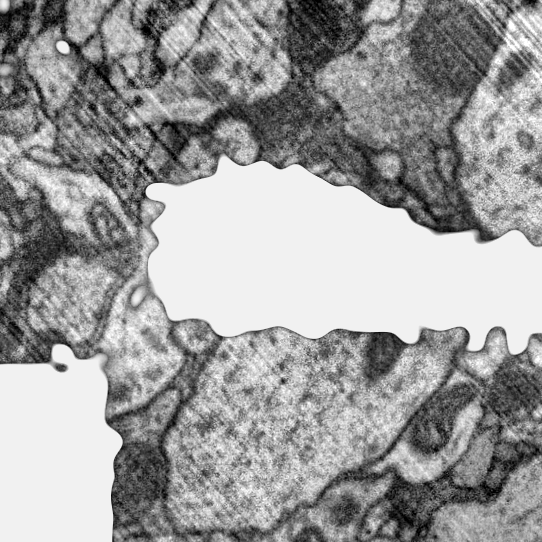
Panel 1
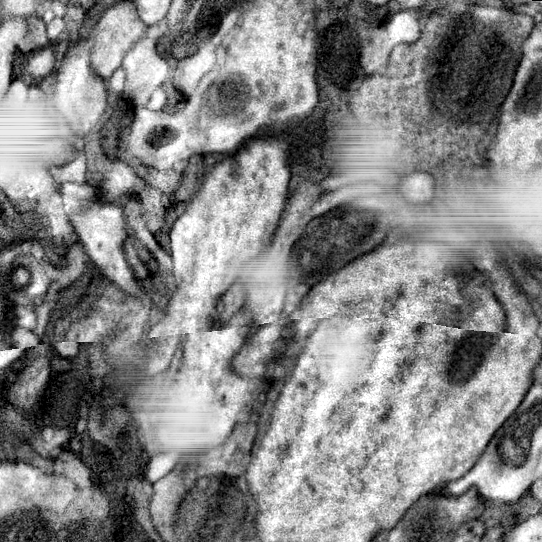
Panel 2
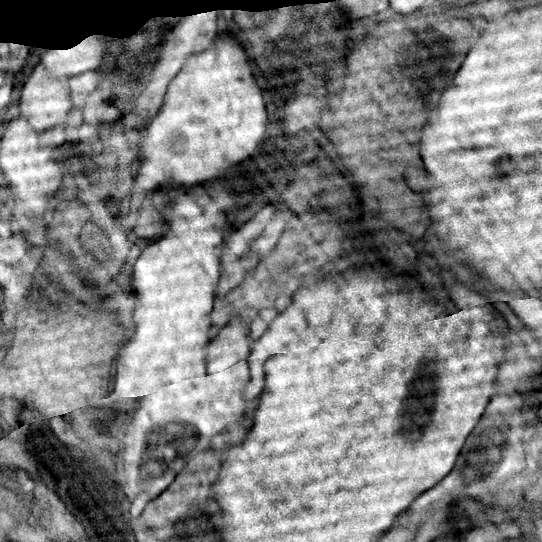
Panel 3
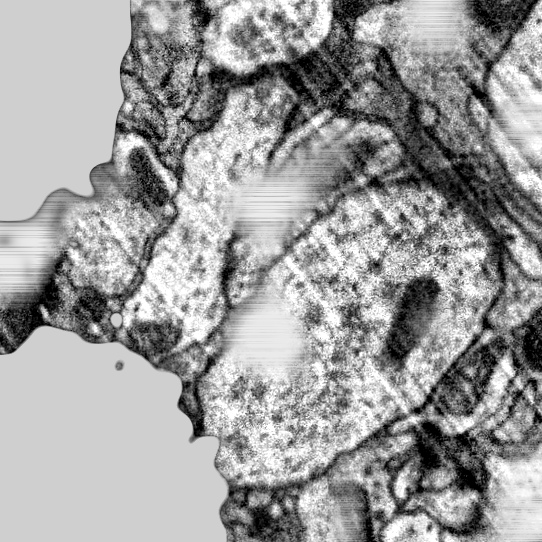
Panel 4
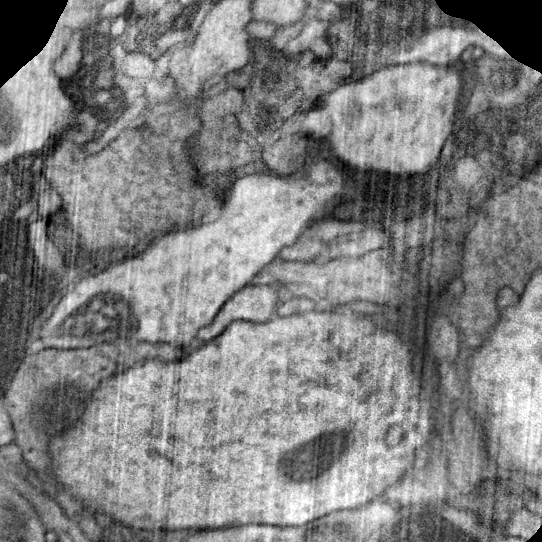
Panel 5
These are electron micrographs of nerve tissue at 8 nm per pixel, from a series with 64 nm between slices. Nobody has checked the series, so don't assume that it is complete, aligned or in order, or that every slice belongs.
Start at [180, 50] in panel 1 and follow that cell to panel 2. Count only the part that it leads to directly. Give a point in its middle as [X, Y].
[189, 72]

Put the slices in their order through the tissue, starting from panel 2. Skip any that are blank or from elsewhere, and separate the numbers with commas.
2, 1, 4, 3, 5

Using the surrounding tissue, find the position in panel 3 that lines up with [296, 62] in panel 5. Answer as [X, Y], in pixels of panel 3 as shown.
[100, 141]

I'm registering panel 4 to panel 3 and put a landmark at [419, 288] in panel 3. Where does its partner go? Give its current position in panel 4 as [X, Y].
[462, 212]

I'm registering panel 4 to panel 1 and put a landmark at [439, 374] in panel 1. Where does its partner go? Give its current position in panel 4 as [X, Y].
[479, 325]

